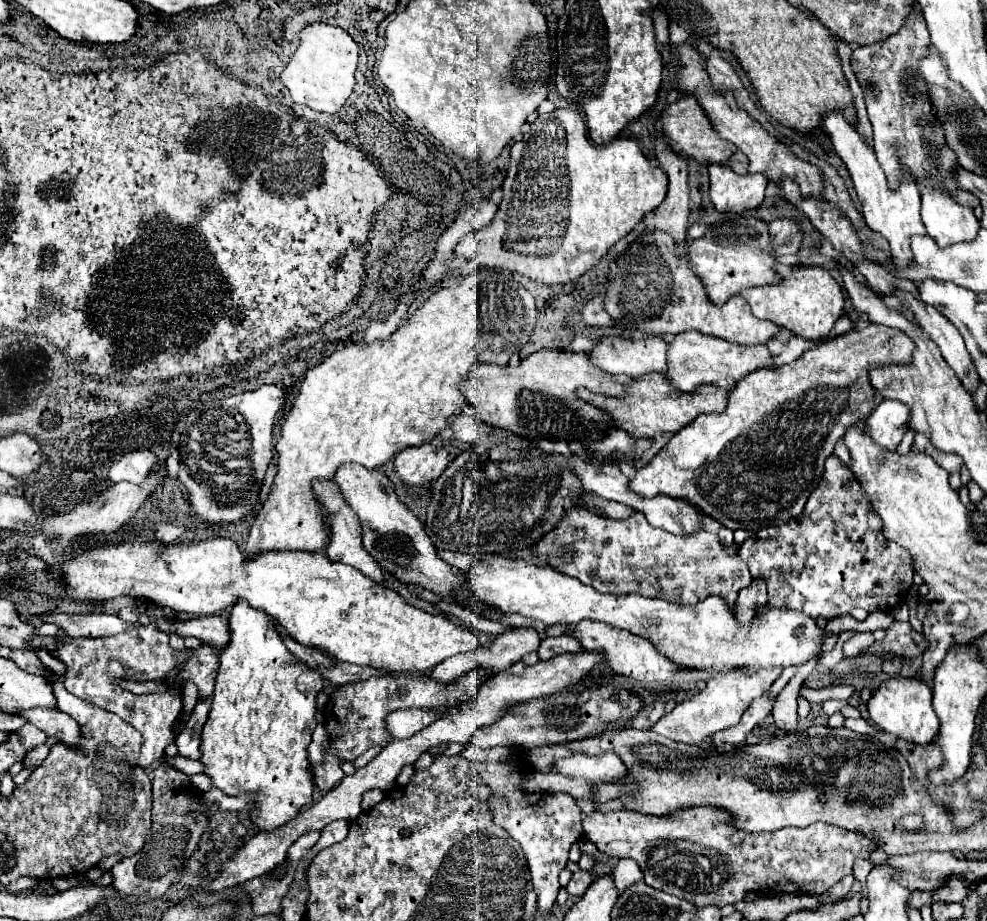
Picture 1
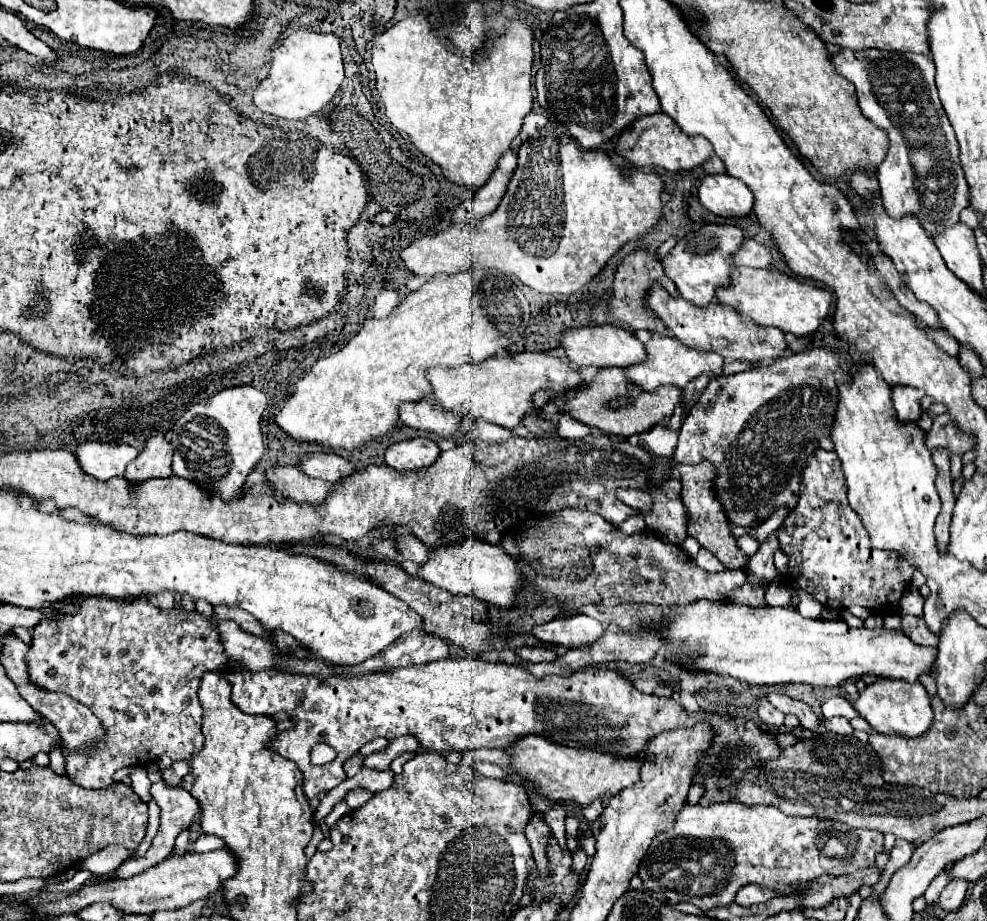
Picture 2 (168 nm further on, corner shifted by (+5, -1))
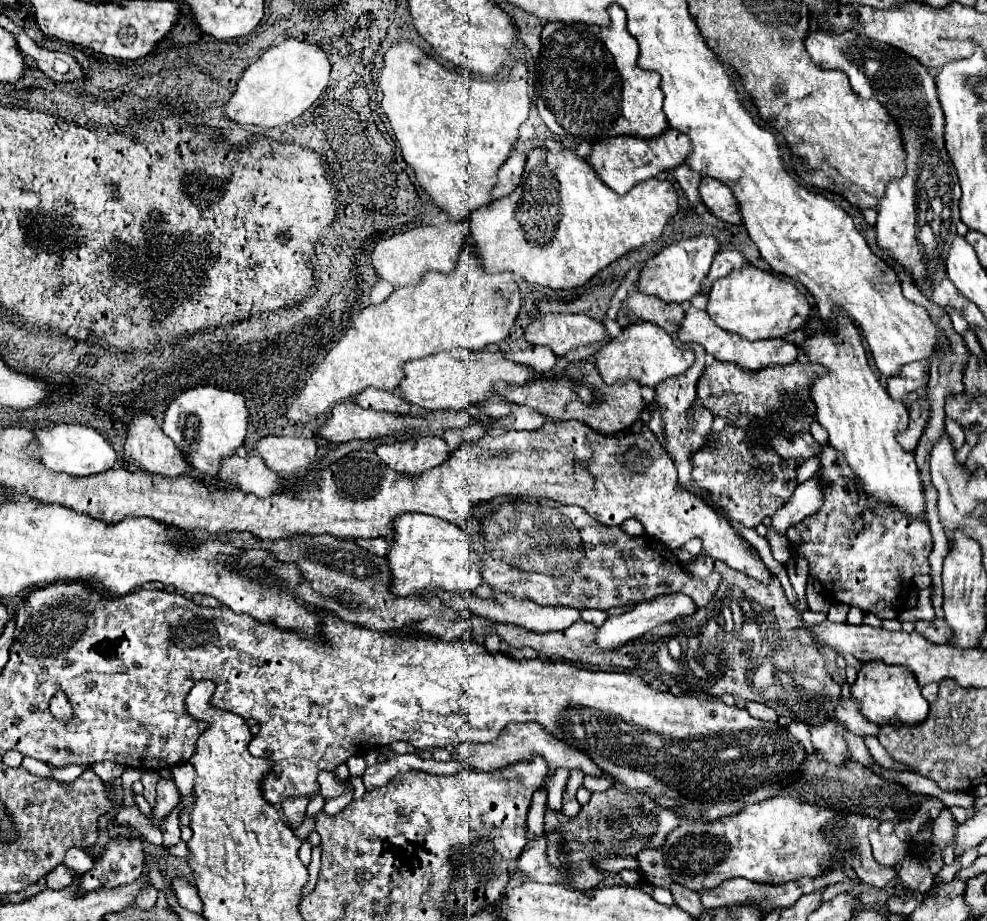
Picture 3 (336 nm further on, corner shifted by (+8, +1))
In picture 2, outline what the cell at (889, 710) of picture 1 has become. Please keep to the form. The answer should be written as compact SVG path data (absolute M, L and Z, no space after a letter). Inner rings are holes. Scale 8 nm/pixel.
M879 677L875 683L867 685L863 691L859 691L859 697L853 707L877 733L885 733L885 735L917 737L917 735L923 735L927 731L927 727L933 723L929 695L921 683L911 685L907 681Z

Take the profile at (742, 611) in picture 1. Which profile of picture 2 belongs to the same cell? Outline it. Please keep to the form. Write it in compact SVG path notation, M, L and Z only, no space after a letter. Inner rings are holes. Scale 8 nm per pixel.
M771 533L771 535L767 537L767 541L761 543L759 551L751 557L751 561L749 561L749 571L751 571L755 577L759 577L759 579L769 579L769 581L773 581L773 579L777 577L777 569L775 569L775 565L773 565L773 555L775 555L777 549L779 549L779 539L777 539L775 533Z

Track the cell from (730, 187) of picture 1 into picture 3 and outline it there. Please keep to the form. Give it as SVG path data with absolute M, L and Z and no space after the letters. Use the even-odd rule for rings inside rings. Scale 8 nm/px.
M702 177L700 181L700 197L704 205L722 221L728 223L740 223L738 213L738 201L734 201L734 193L728 189L728 185L722 185L722 181L714 181L712 177Z

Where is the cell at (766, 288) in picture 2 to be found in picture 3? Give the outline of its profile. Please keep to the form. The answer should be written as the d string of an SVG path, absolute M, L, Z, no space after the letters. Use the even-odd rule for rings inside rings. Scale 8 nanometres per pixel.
M752 265L730 271L726 277L716 279L708 293L708 315L712 321L740 337L750 341L784 337L788 331L798 331L810 319L812 307L804 293L800 293L792 281L784 281L784 277L768 273L764 269L756 269Z

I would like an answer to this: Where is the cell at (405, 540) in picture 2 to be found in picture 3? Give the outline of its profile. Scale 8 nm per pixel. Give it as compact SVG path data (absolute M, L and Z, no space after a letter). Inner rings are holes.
M376 537L376 539L356 539L356 543L360 547L364 547L366 551L374 553L374 555L386 555L386 553L390 553L390 545L392 545L390 539L382 539L382 537Z

